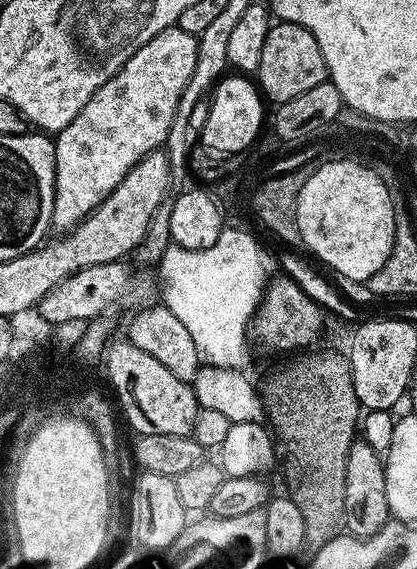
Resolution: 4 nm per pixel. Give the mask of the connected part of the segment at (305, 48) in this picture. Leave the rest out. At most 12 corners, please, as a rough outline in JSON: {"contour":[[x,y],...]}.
{"contour":[[278,21],[255,75],[270,103],[323,84],[323,52],[307,28]]}

